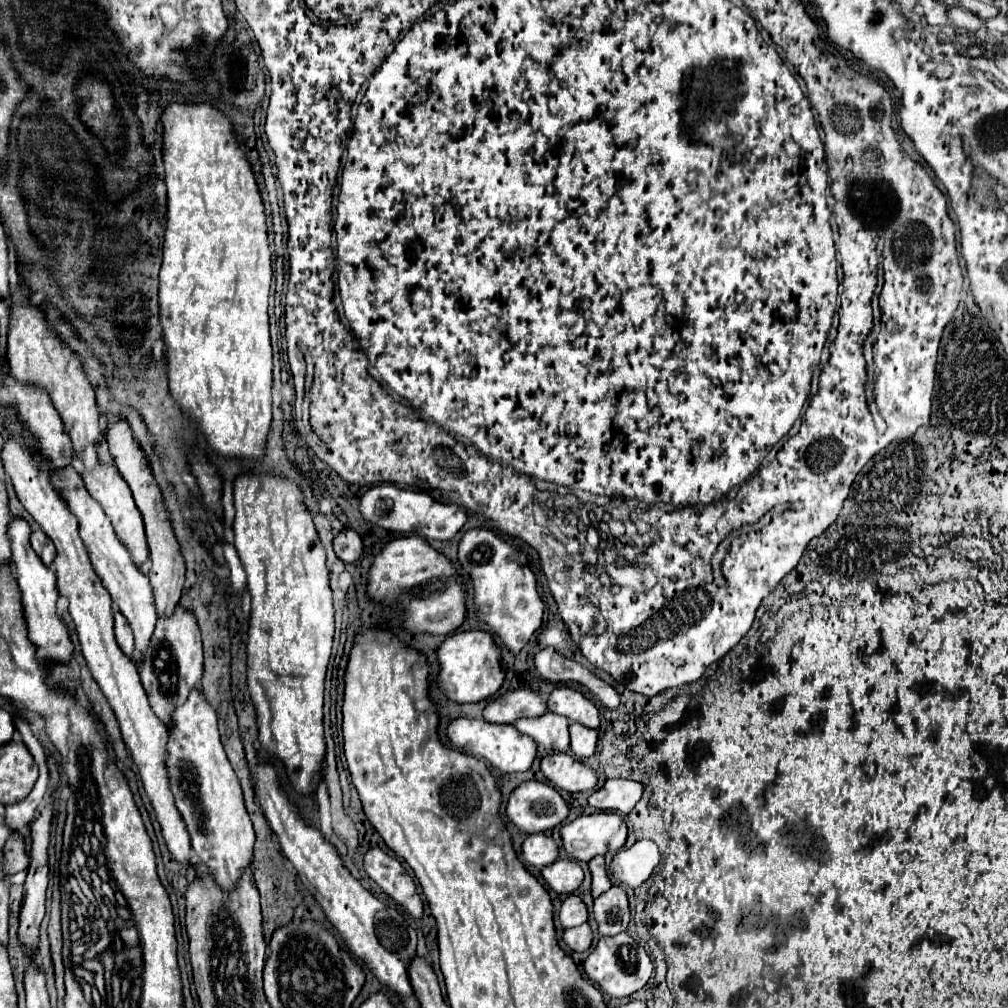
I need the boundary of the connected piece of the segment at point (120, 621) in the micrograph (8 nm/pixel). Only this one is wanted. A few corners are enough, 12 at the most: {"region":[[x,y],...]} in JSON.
{"region":[[117,607],[115,639],[121,651],[131,657],[133,633],[127,625],[127,617]]}

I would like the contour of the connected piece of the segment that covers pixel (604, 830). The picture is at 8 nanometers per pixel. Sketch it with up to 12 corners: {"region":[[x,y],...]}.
{"region":[[581,815],[561,827],[575,861],[615,853],[627,839],[621,815]]}

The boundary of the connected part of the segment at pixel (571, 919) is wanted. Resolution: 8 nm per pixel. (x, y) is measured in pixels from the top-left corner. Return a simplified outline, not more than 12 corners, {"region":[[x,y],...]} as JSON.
{"region":[[569,895],[559,911],[561,925],[577,927],[587,921],[585,903]]}

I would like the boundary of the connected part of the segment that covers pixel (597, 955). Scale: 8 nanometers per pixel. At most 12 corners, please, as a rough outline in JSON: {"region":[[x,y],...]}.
{"region":[[629,933],[601,937],[583,969],[599,991],[627,997],[653,963]]}

